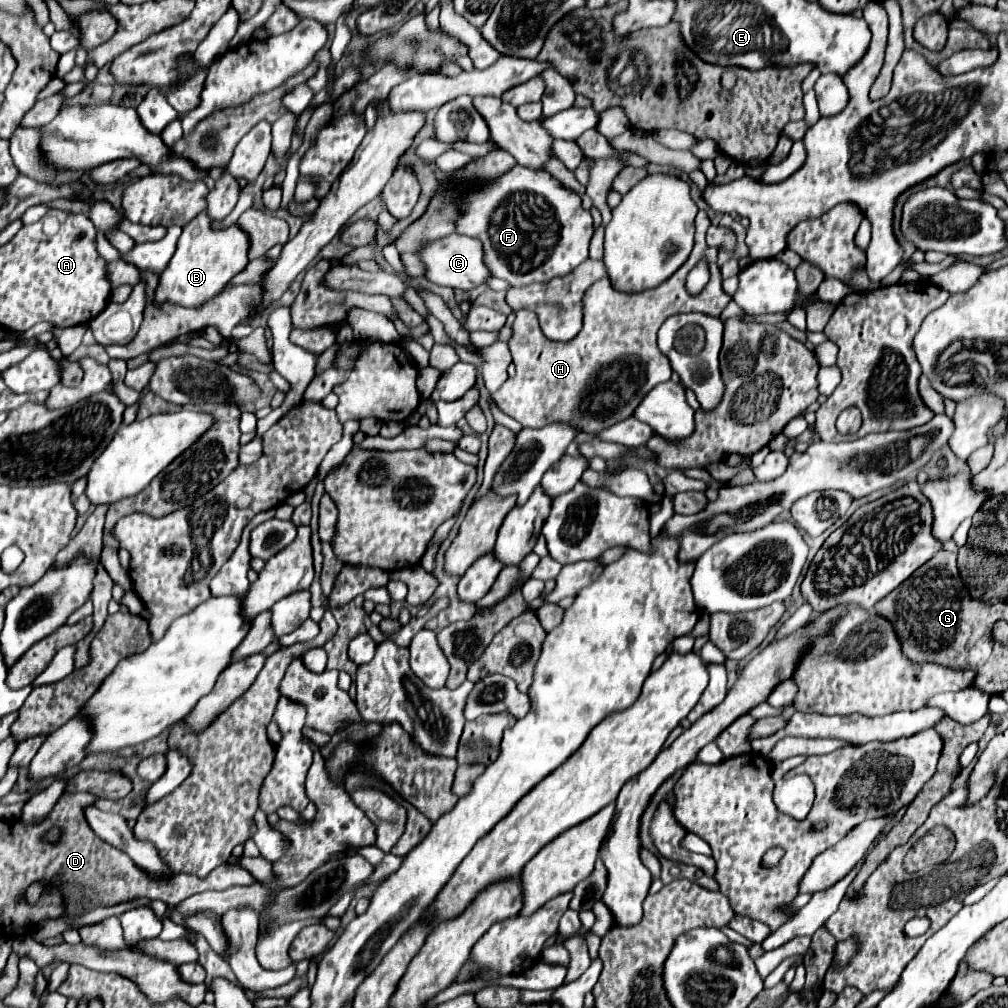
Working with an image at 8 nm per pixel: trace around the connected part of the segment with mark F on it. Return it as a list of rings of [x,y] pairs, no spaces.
[[[517,164],[499,178],[465,182],[461,186],[459,202],[461,216],[455,220],[457,232],[481,240],[485,252],[483,262],[487,264],[491,276],[505,280],[511,288],[527,286],[533,282],[547,282],[555,276],[565,276],[589,258],[589,240],[595,232],[593,216],[583,210],[577,192],[563,186],[559,180],[543,170],[533,170]]]

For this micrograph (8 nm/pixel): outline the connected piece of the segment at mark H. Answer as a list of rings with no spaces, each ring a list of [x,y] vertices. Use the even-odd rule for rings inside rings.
[[[697,216],[695,220],[695,246],[675,276],[667,280],[667,284],[661,284],[659,288],[651,288],[647,292],[639,292],[635,296],[627,296],[623,292],[615,292],[611,288],[611,282],[607,278],[597,280],[587,292],[585,292],[585,326],[581,328],[579,336],[569,342],[551,342],[547,336],[543,336],[539,328],[539,320],[535,312],[531,310],[517,310],[515,312],[515,322],[513,322],[513,336],[509,340],[509,350],[513,354],[513,364],[517,368],[515,378],[509,378],[495,394],[491,394],[495,406],[521,422],[525,428],[543,428],[553,422],[563,422],[579,432],[587,434],[599,434],[601,430],[611,428],[613,424],[627,420],[633,416],[635,408],[639,402],[655,388],[659,382],[667,382],[671,378],[671,364],[669,360],[659,352],[657,348],[657,330],[661,324],[675,314],[681,312],[701,312],[707,316],[719,316],[721,310],[731,302],[731,296],[727,296],[721,288],[721,272],[717,266],[717,248],[707,248],[705,246],[705,232],[709,228],[709,218],[707,216]],[[701,260],[709,260],[709,270],[711,270],[711,280],[705,286],[705,290],[699,296],[691,296],[685,290],[685,278],[689,270]]]

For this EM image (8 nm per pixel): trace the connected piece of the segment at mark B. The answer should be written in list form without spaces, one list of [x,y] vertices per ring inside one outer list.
[[[207,210],[199,212],[189,224],[183,226],[177,250],[169,266],[161,274],[161,284],[159,292],[155,294],[155,300],[171,300],[183,306],[203,304],[203,300],[209,300],[211,296],[219,294],[227,286],[227,280],[231,280],[231,276],[237,276],[243,270],[243,266],[247,266],[247,252],[249,236],[245,230],[241,230],[239,224],[213,230]]]

